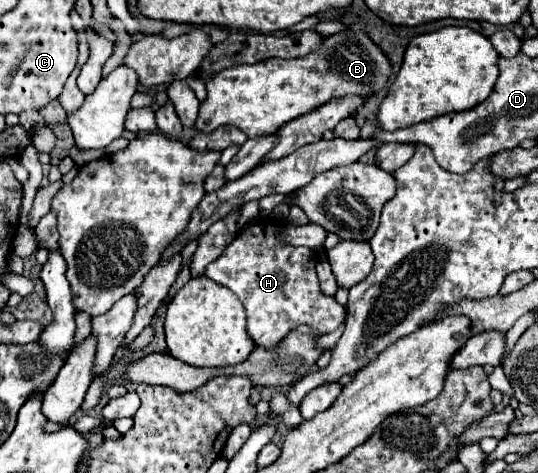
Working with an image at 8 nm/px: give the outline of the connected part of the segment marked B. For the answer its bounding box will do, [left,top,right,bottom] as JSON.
[195,27,391,137]

